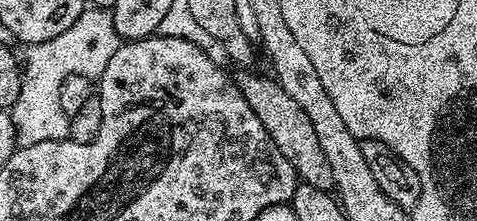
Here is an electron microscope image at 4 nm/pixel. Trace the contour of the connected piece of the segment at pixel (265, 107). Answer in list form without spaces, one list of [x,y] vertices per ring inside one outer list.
[[[242,73],[242,76],[240,74],[237,76],[238,88],[240,93],[244,93],[248,105],[252,105],[252,113],[256,113],[256,117],[260,117],[260,125],[264,125],[264,129],[268,129],[268,137],[272,137],[276,149],[280,149],[280,153],[284,153],[288,165],[292,165],[292,169],[297,173],[301,182],[316,185],[316,189],[333,192],[332,168],[324,157],[319,139],[316,138],[312,120],[306,116],[304,109],[300,109],[297,101],[292,101],[292,97],[288,97],[288,93],[284,93],[284,89],[280,89],[280,85],[269,74],[250,74],[254,73]]]

